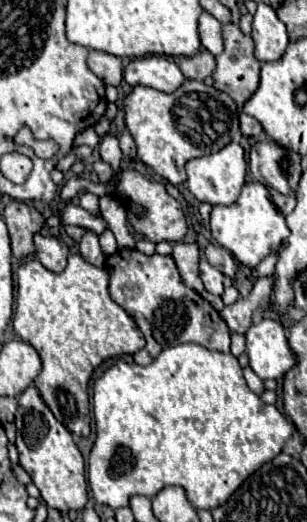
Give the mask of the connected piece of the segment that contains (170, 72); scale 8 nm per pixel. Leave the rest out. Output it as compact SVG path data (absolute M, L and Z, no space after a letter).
M142 56L130 60L130 64L124 68L124 80L132 88L150 86L160 92L172 92L182 84L184 76L176 62L164 56Z

